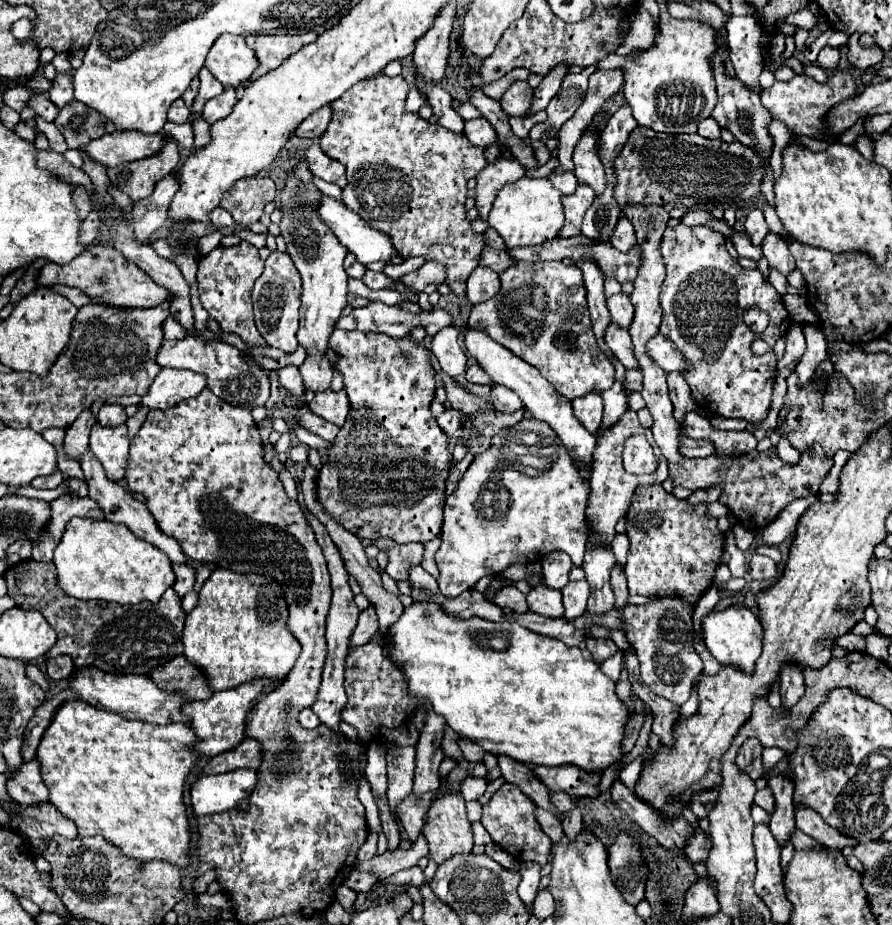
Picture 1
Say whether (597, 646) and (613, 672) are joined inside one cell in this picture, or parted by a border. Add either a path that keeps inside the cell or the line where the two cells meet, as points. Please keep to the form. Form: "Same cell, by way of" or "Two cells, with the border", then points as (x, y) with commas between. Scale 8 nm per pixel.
Two cells, with the border (600, 663), (603, 663), (607, 659), (611, 658), (619, 649)

